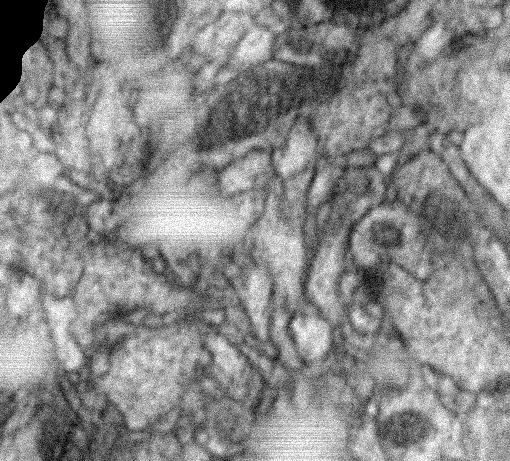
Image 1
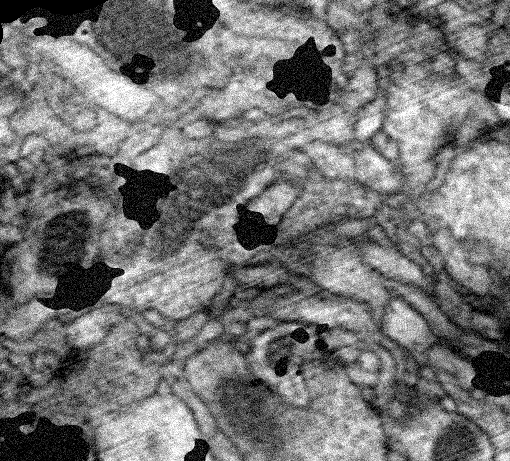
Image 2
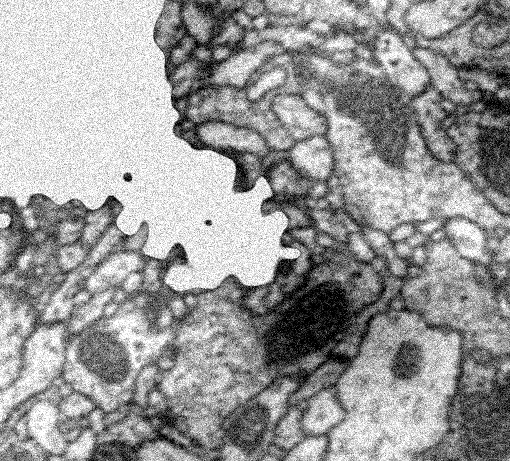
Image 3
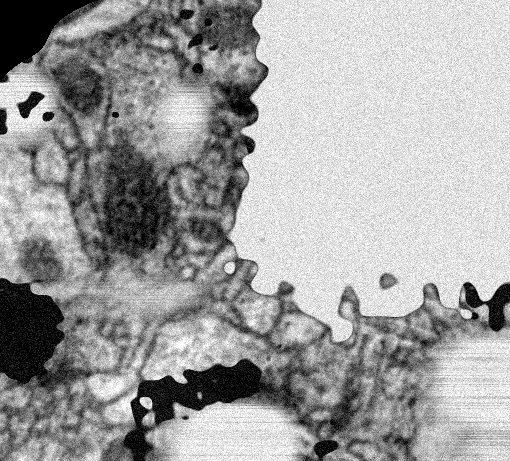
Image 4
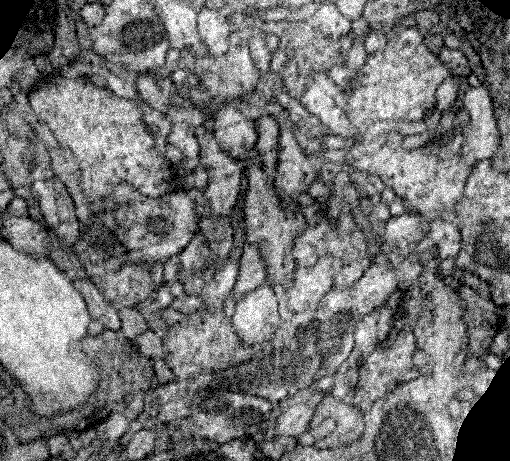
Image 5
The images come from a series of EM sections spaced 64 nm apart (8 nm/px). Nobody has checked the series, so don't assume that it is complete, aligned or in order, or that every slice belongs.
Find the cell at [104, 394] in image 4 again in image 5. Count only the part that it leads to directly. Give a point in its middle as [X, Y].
[116, 424]

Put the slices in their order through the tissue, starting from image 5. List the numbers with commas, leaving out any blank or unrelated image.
5, 1, 2, 3, 4

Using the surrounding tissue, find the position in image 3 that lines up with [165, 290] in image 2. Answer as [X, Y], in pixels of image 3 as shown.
[399, 202]

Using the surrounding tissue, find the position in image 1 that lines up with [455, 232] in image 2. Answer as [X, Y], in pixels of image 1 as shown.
[208, 355]

